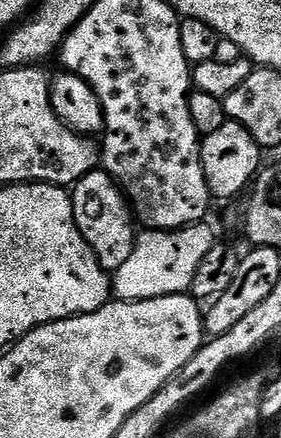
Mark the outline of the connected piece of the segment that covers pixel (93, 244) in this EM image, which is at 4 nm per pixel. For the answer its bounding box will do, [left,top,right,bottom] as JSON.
[72,168,136,272]

